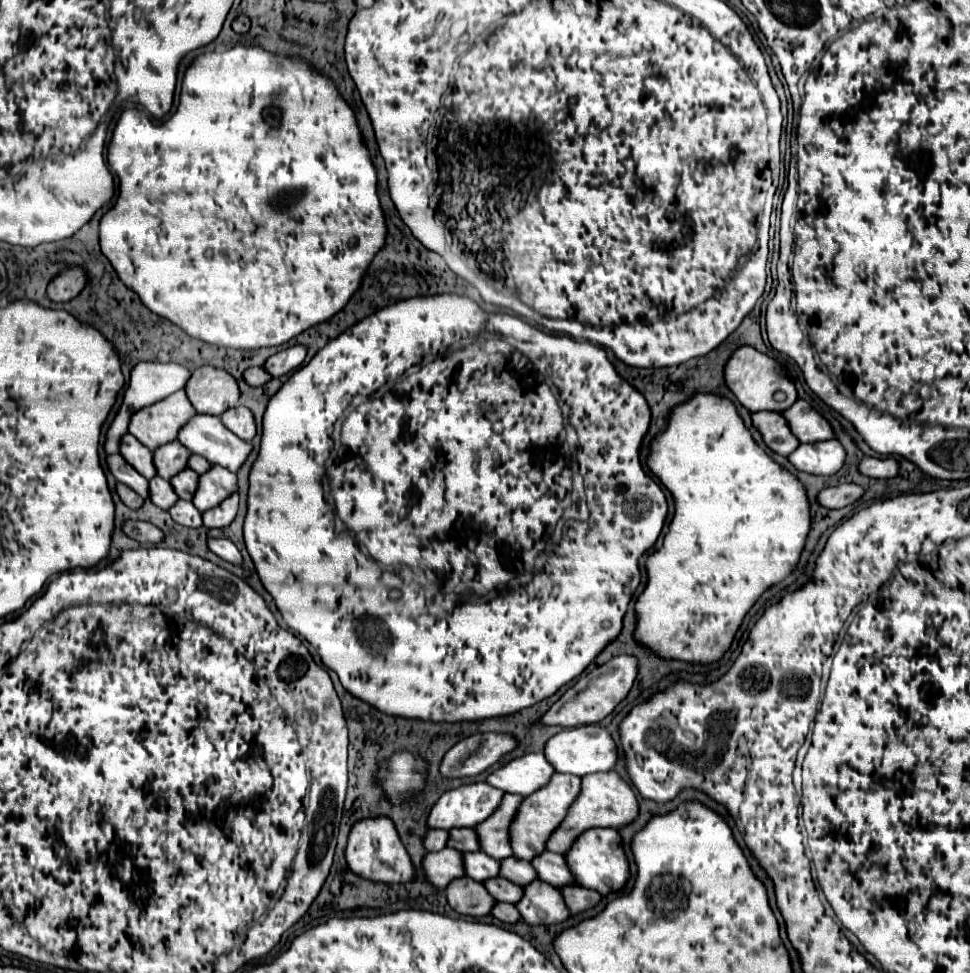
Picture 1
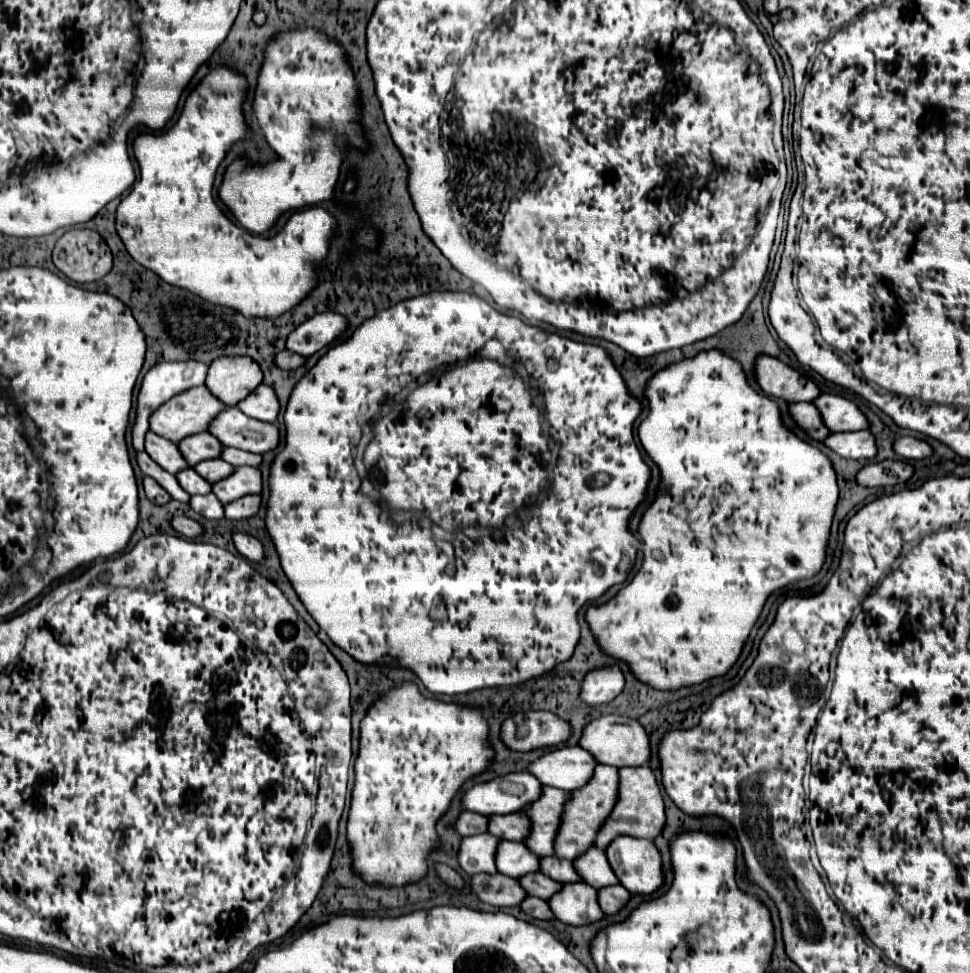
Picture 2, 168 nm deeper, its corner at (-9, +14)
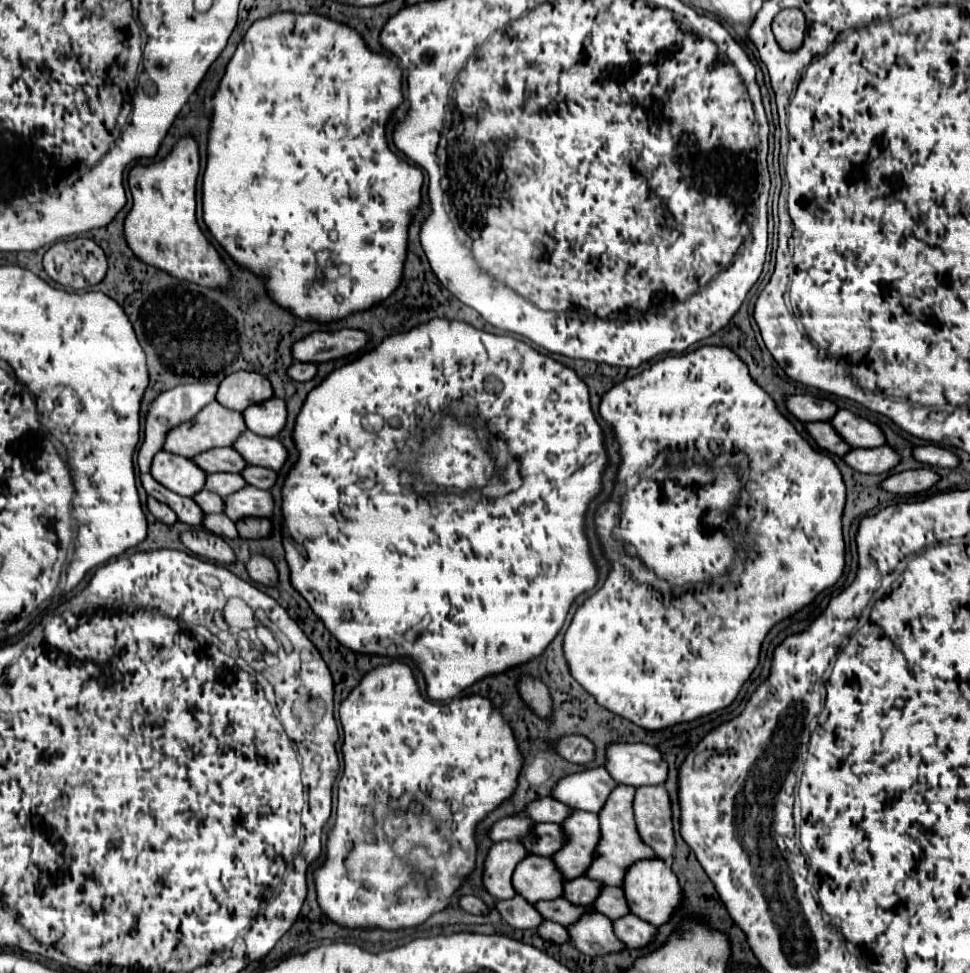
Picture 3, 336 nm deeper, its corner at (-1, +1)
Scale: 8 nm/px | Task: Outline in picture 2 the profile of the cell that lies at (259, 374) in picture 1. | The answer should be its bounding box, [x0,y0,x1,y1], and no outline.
[275,350,307,370]

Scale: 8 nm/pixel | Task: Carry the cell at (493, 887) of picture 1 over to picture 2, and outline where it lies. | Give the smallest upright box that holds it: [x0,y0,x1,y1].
[519,874,561,898]

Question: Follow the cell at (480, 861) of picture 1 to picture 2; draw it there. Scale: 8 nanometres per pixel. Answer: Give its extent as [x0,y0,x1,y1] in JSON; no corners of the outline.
[497,840,539,878]

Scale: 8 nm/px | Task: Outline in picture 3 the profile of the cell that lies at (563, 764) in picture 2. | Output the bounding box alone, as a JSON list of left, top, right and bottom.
[551,767,615,811]

